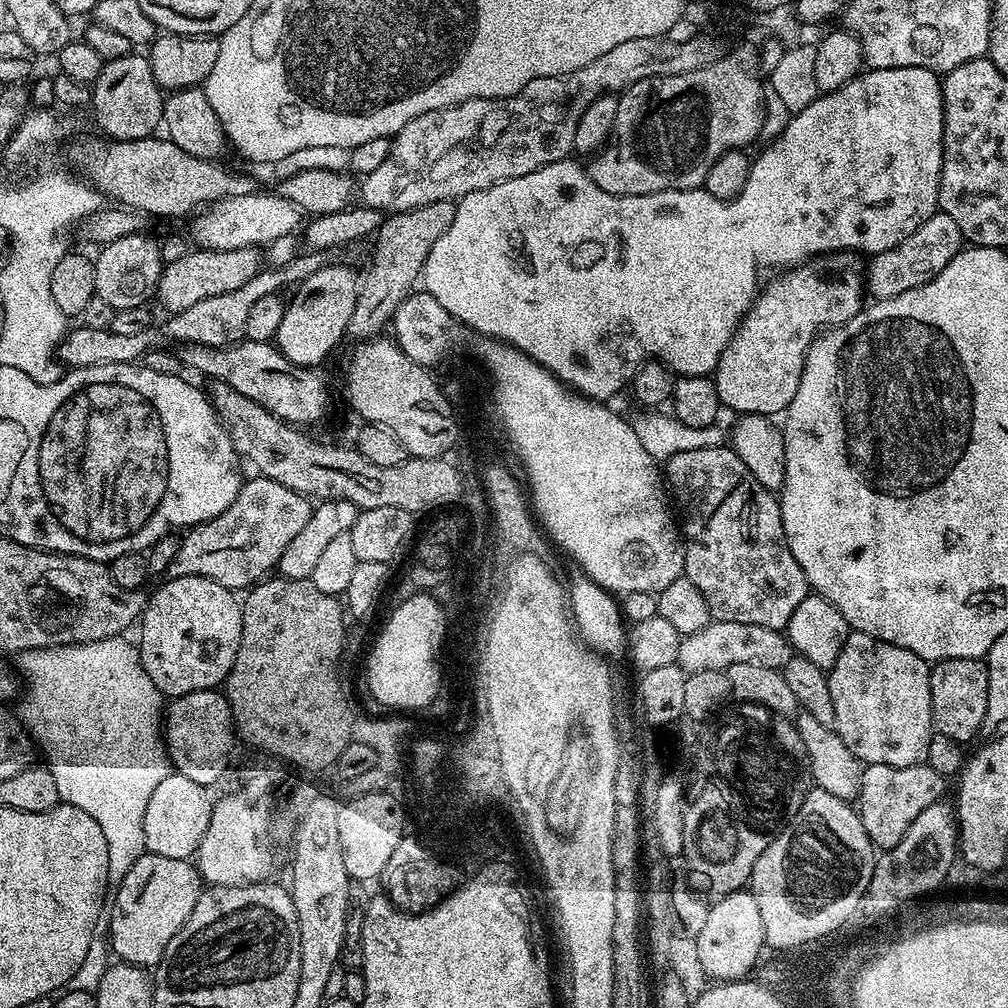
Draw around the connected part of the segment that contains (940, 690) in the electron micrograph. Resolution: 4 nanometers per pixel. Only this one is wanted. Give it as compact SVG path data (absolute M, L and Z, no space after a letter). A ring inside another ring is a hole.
M950 658L937 660L930 668L930 706L935 731L967 745L984 727L988 705L988 665L983 659Z

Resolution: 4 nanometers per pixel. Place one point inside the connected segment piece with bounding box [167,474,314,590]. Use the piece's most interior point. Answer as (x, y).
(237, 549)

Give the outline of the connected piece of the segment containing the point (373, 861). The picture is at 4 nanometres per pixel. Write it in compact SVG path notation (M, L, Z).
M388 790L368 792L365 796L352 796L349 801L349 804L346 802L340 804L338 814L338 838L342 841L342 862L346 865L346 874L353 881L375 881L386 870L390 854L394 854L405 839L404 812Z

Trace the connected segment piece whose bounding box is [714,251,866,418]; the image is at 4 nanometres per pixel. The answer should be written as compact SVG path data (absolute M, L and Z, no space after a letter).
M842 251L818 256L779 276L782 277L772 281L768 289L766 286L757 295L743 323L726 346L714 373L714 383L721 405L727 411L729 408L736 412L735 414L772 418L787 410L798 390L808 347L816 339L818 330L831 330L850 322L850 318L859 314L866 300L866 264L855 252Z

